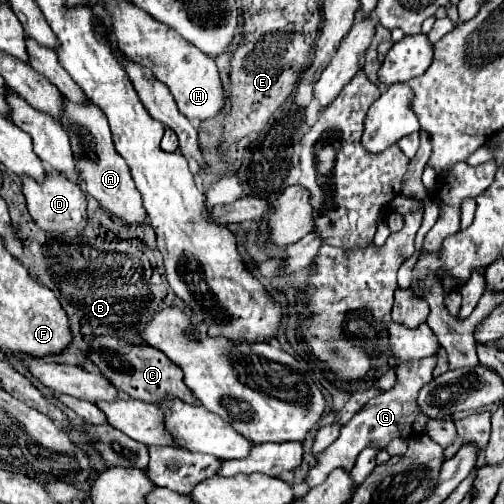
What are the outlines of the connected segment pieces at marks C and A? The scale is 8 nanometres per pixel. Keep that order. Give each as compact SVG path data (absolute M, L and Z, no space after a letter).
M101 336L91 342L91 356L89 360L105 374L105 378L115 384L121 392L129 394L131 398L143 400L143 402L159 402L159 398L179 398L183 402L199 404L195 402L195 396L187 390L187 384L183 382L183 370L175 366L161 350L155 350L153 346L135 346L111 336Z
M67 102L65 114L61 118L61 126L67 130L71 138L73 152L79 160L79 172L81 172L81 178L85 180L85 192L93 196L107 212L111 212L113 216L117 216L129 226L131 224L141 226L143 222L147 222L147 212L143 210L141 194L131 178L131 168L127 166L125 158L117 154L113 146L111 130L109 130L105 114L95 104L81 106L81 104Z

